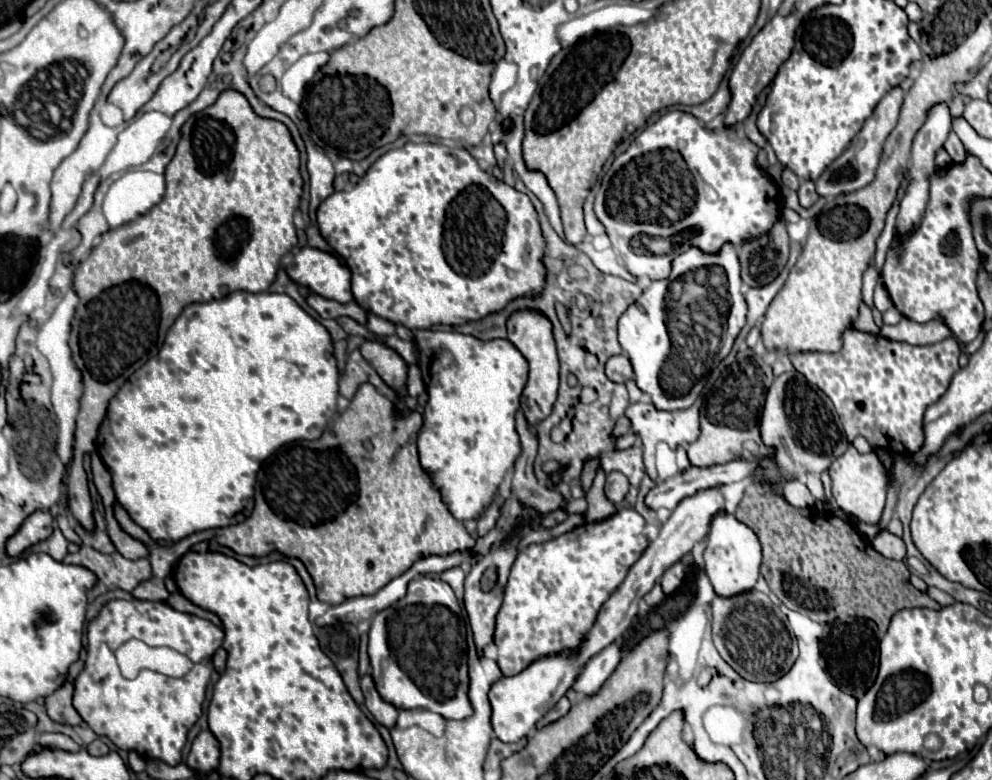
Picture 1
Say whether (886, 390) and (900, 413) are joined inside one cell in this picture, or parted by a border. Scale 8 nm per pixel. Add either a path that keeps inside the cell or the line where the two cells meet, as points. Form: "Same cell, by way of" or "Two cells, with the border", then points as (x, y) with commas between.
Same cell, by way of (893, 404)

